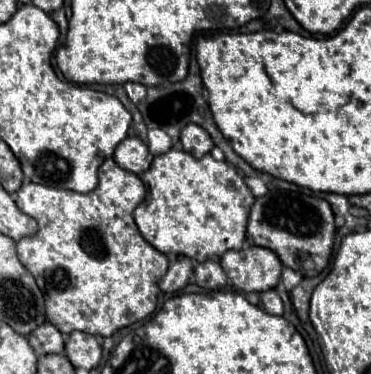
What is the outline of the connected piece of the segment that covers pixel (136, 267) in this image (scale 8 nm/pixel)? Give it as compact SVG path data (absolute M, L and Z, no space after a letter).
M112 158L102 162L98 180L98 186L88 194L34 182L24 184L16 192L16 206L38 222L38 232L34 236L26 236L16 242L18 258L32 272L44 292L48 322L62 334L80 330L94 336L112 336L120 328L148 318L156 310L158 280L168 268L168 258L142 238L132 218L134 208L146 196L142 180L136 174L122 170Z

